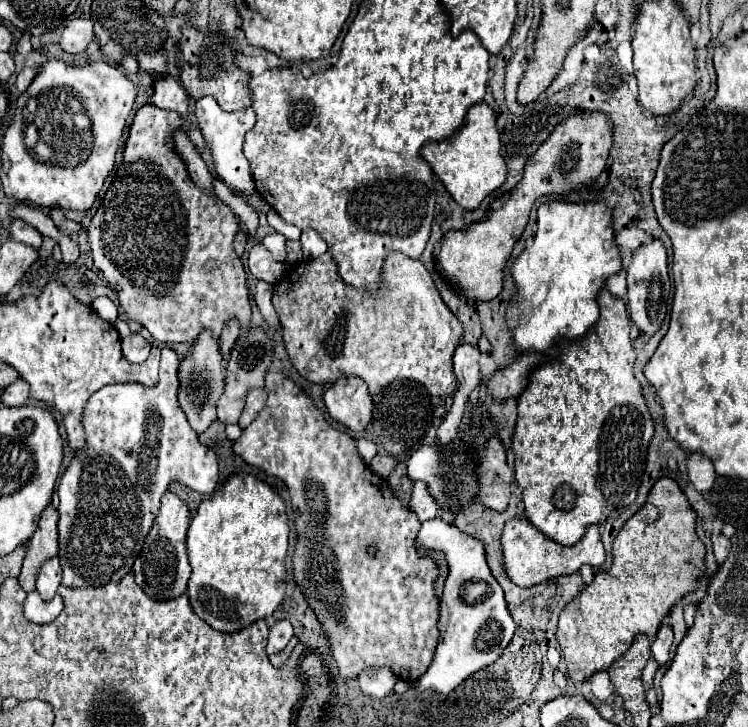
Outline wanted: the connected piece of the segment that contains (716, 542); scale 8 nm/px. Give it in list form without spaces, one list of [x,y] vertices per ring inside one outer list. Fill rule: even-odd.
[[[719,533],[719,535],[713,535],[711,541],[713,541],[713,553],[715,553],[717,563],[723,563],[723,561],[727,559],[729,551],[731,551],[731,543],[729,543],[729,539],[723,537],[723,535]]]

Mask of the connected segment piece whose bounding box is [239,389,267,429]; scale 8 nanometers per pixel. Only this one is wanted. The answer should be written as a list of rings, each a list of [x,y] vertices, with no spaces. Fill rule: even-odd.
[[[253,389],[253,391],[249,391],[249,395],[245,399],[245,409],[243,409],[241,417],[239,417],[241,429],[245,429],[257,417],[257,413],[265,407],[265,399],[267,399],[265,389]]]

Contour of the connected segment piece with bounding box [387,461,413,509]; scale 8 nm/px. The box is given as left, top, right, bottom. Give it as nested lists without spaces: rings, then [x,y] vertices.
[[[399,461],[397,463],[397,469],[389,475],[389,487],[391,487],[391,491],[399,497],[399,501],[403,501],[403,505],[407,505],[407,509],[409,509],[409,499],[411,499],[411,487],[413,487],[413,481],[409,481],[405,475],[407,471],[407,467],[405,467],[405,463],[403,461]]]

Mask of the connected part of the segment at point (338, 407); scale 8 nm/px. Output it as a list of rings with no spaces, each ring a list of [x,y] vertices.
[[[341,377],[323,393],[323,403],[331,419],[351,431],[363,431],[371,421],[373,401],[367,383],[359,377]]]

